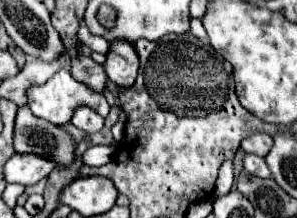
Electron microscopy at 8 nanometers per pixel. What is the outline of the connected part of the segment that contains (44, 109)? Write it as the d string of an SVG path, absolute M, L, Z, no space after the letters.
M57 72L43 86L33 86L27 96L31 112L55 126L69 122L71 112L81 104L89 104L101 116L107 116L111 108L105 94L95 92L87 84L75 80L69 72Z

